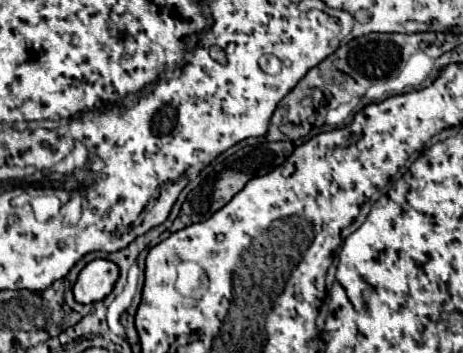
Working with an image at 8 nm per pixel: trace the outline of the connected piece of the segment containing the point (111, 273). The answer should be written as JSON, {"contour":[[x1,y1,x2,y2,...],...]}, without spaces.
{"contour":[[95,259,85,265,85,269,79,273,73,295,77,303,95,303,105,299,119,277,119,267,107,259]]}

